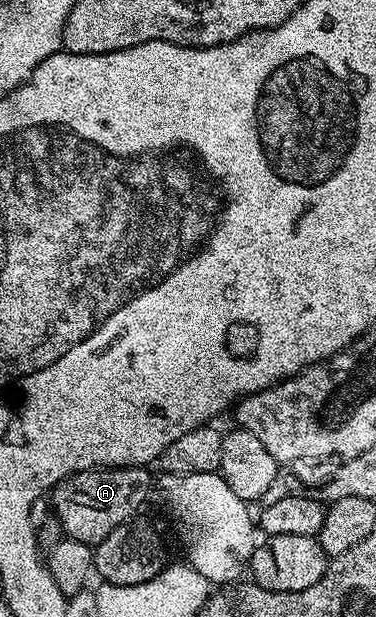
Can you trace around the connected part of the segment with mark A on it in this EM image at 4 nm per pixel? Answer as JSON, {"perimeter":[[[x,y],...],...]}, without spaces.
{"perimeter":[[[144,466],[134,468],[91,468],[61,480],[50,493],[51,511],[62,522],[62,530],[69,540],[91,546],[100,544],[118,526],[133,519],[153,491],[154,476]]]}

